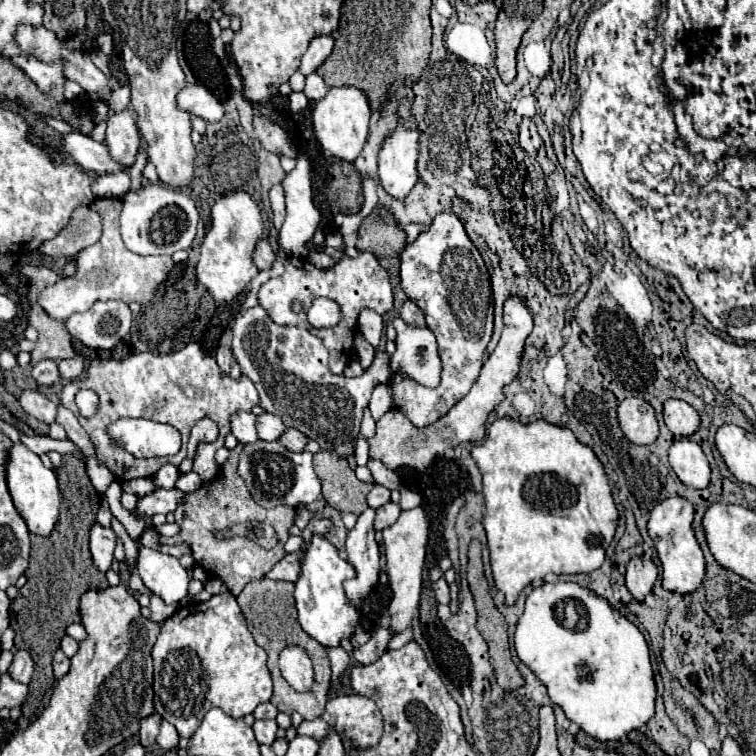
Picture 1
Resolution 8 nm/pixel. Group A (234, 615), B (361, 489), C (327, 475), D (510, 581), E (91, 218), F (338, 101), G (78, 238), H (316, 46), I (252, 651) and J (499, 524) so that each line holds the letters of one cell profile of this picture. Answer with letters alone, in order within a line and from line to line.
A I
B C
D J
E G
F
H

